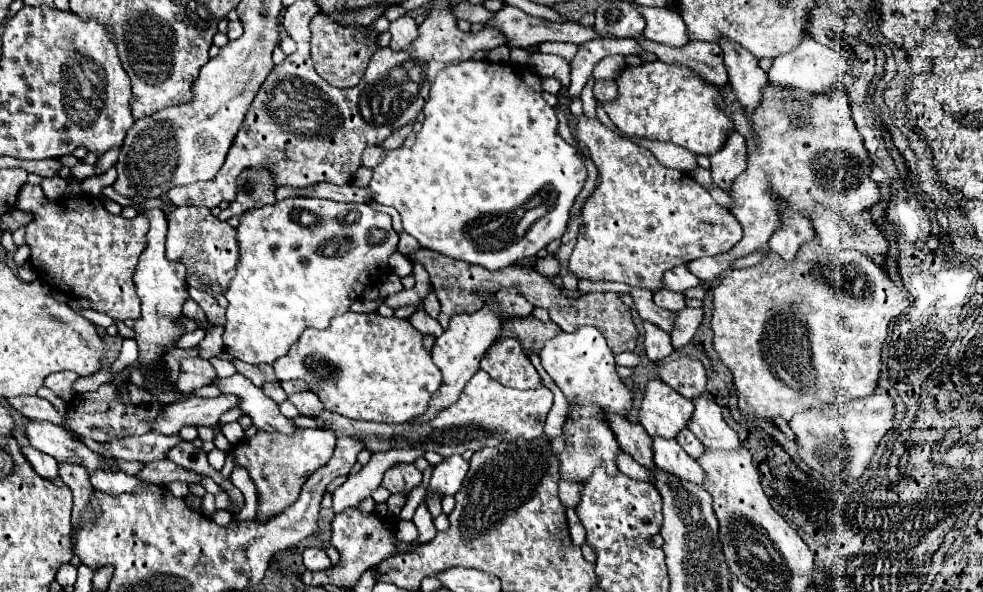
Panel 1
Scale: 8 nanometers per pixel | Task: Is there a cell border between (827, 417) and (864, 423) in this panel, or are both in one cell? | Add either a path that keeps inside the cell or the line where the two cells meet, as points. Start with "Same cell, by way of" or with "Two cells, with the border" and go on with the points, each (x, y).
Same cell, by way of (846, 423)

